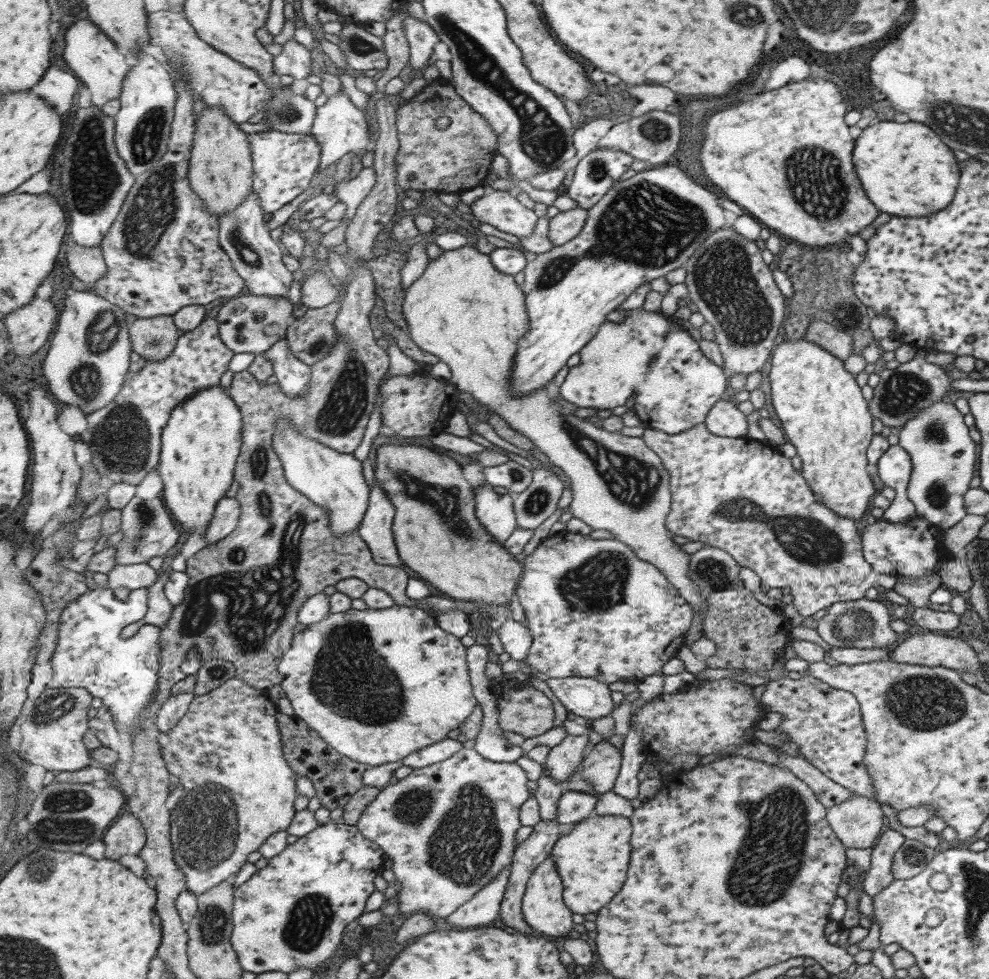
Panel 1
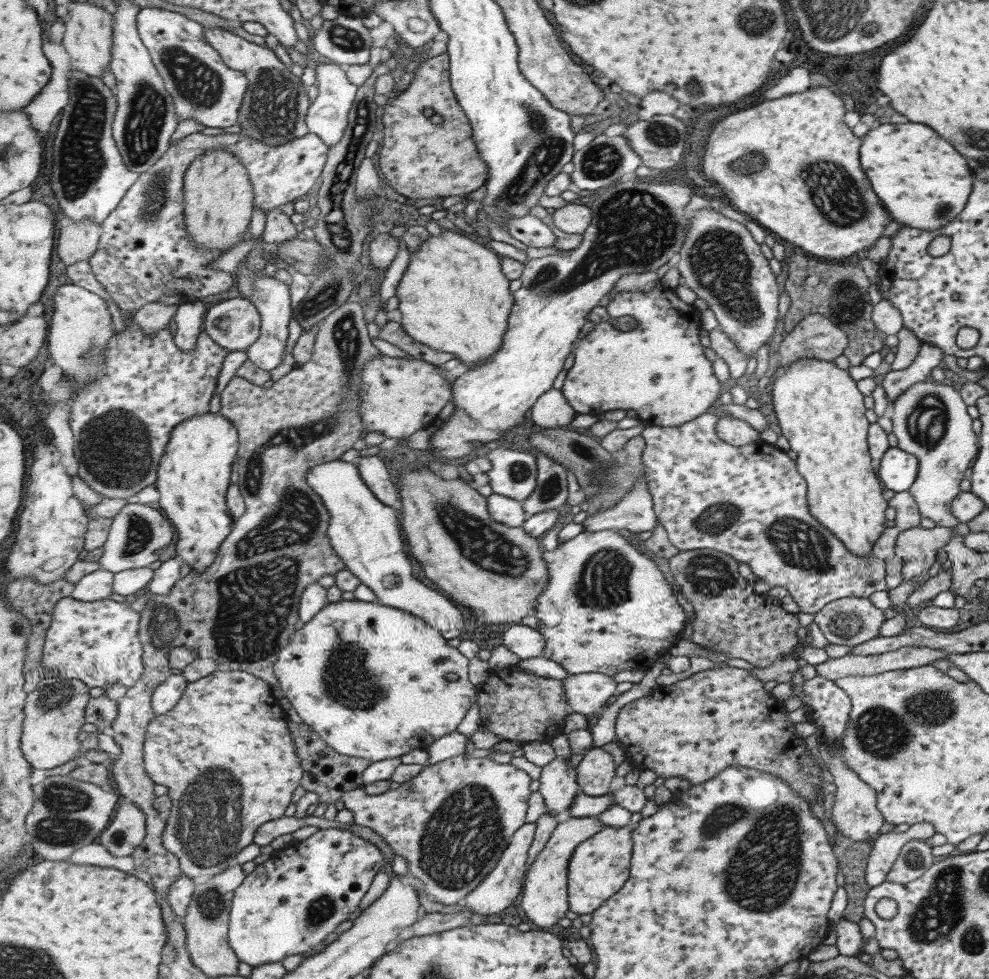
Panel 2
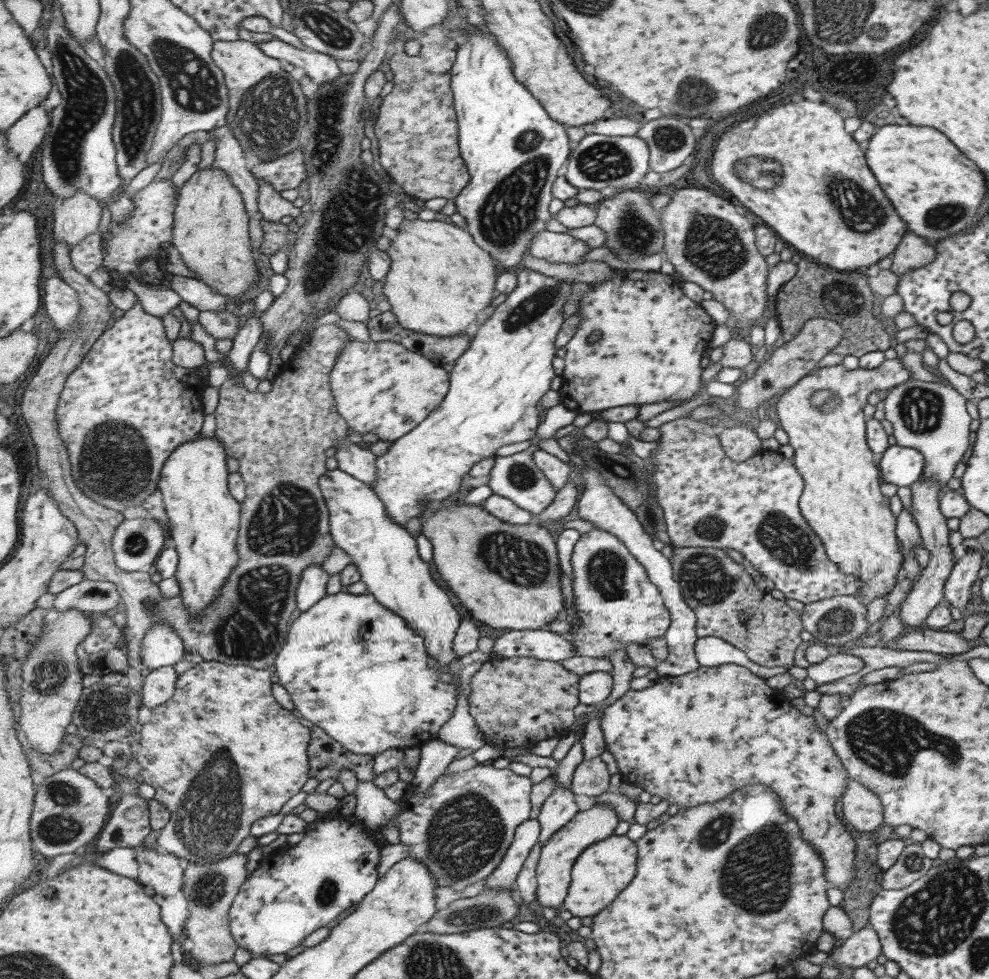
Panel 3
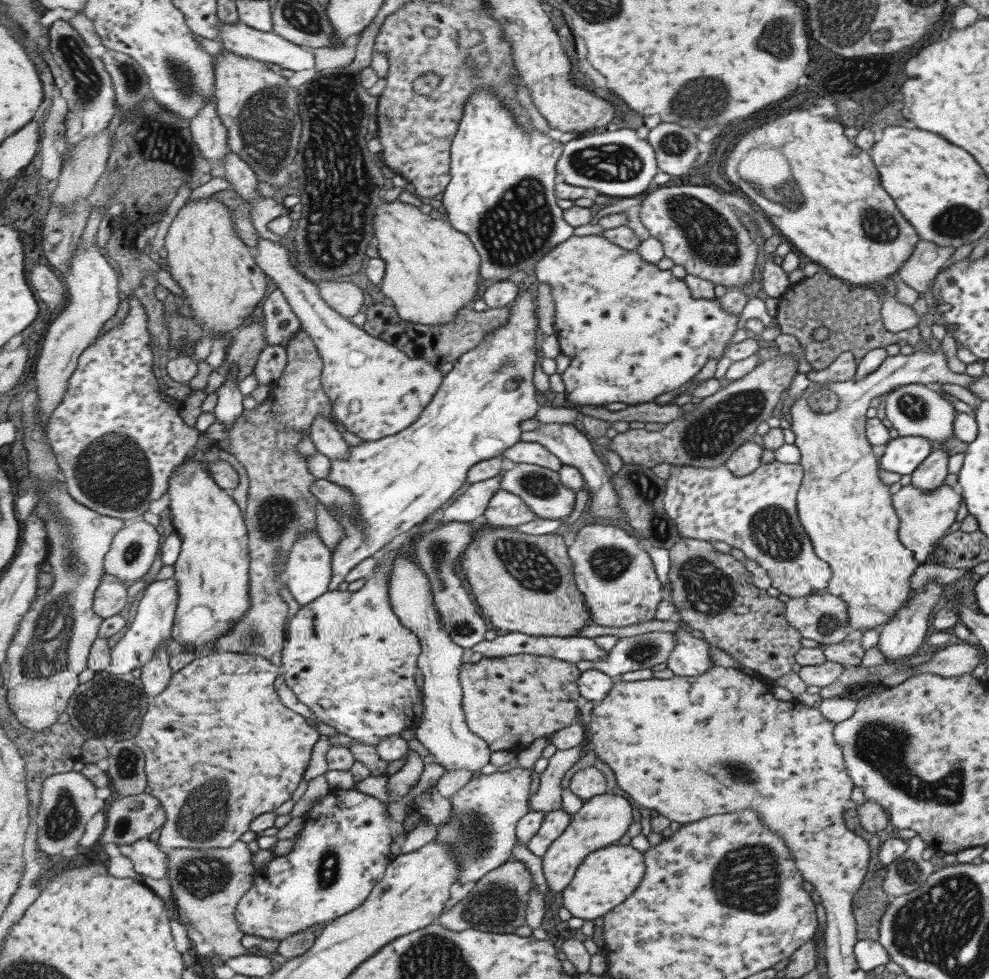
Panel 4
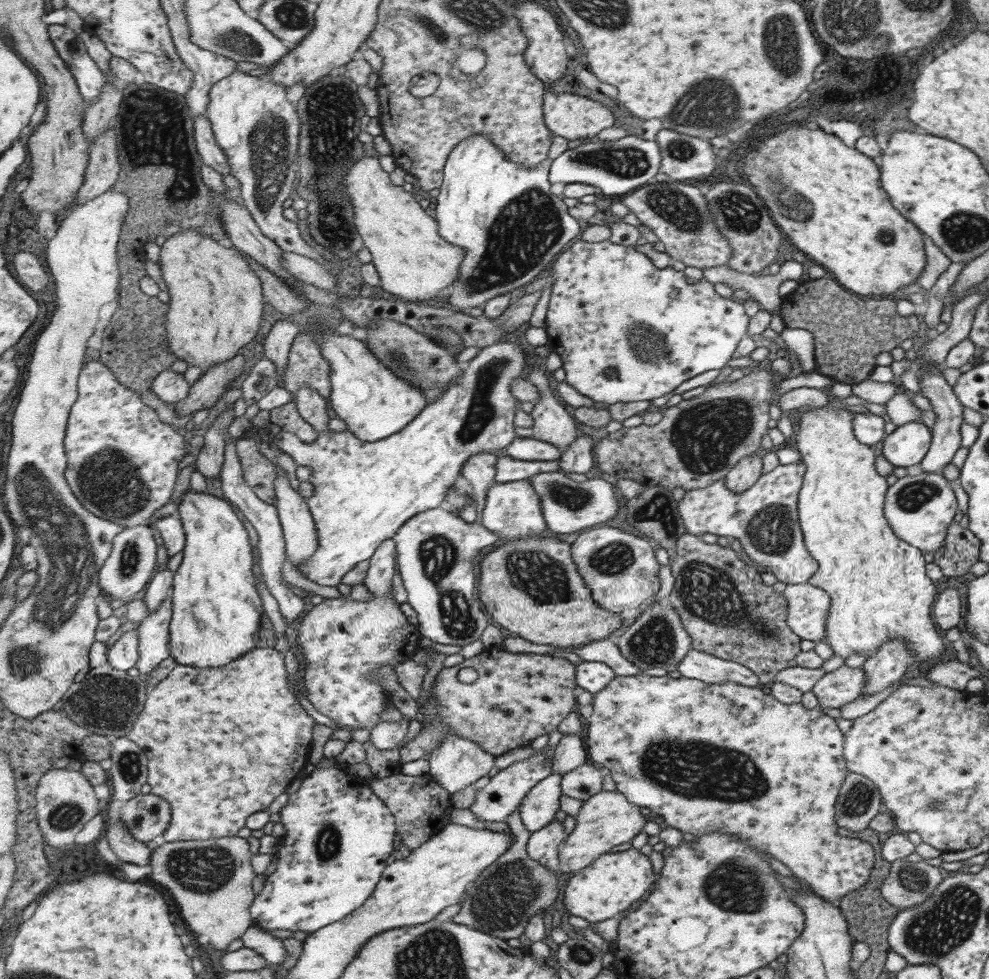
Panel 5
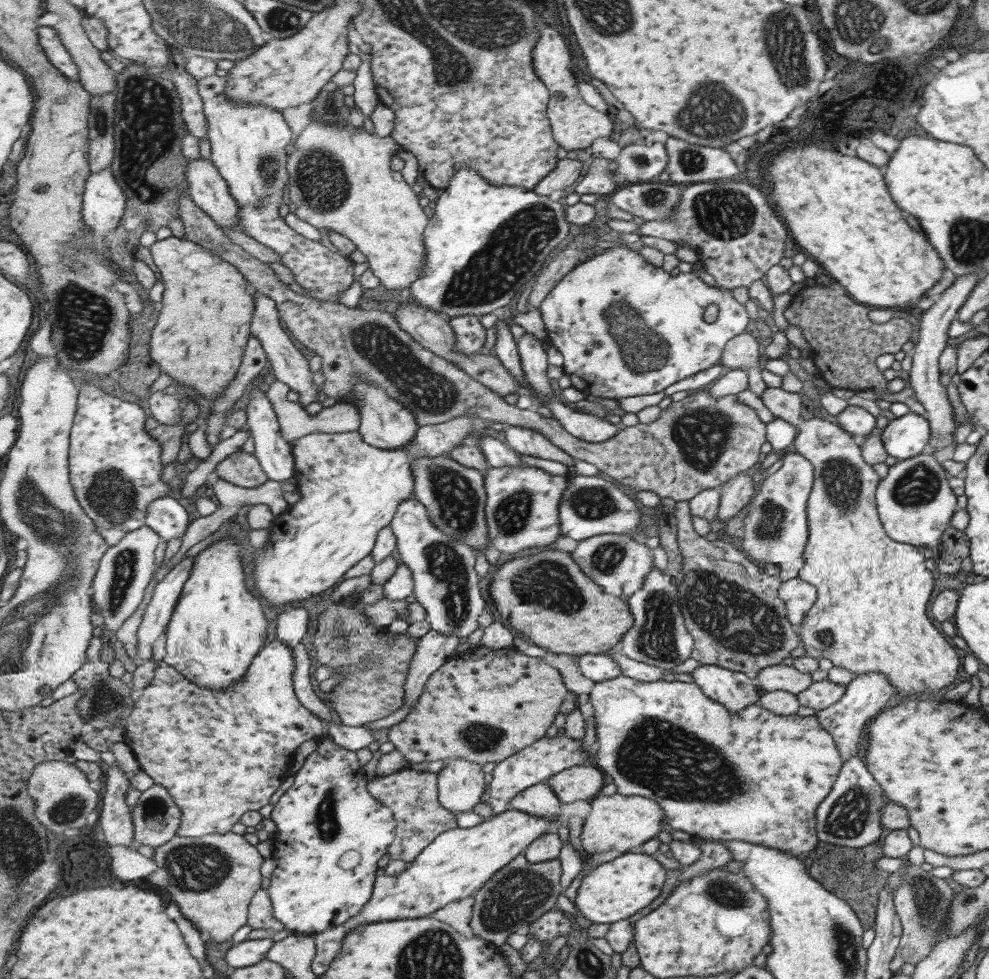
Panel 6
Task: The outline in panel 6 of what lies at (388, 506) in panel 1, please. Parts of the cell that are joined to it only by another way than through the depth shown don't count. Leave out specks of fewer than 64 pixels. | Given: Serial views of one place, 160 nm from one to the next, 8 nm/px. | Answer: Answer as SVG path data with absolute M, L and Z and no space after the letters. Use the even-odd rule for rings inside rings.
M257 290L254 292L254 295L257 306L254 310L254 320L251 323L251 330L261 341L267 353L274 376L281 382L288 384L293 391L296 391L300 395L299 404L307 406L307 404L319 402L317 400L317 391L320 387L314 384L314 374L311 373L311 368L309 368L309 360L305 358L301 350L297 349L295 342L291 340L291 336L283 330L278 304L271 297Z

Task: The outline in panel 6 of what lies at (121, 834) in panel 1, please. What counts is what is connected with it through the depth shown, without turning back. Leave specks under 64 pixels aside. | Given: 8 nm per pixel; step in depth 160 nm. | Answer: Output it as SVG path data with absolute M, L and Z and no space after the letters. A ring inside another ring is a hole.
M154 783L142 792L137 806L131 807L135 840L155 850L176 837L183 813L176 798L165 786Z

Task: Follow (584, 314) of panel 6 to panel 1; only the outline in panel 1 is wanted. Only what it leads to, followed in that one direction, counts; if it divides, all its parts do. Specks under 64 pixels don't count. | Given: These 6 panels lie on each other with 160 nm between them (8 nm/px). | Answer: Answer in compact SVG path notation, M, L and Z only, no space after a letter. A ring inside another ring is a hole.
M487 190L470 208L480 222L518 238L534 234L540 219L534 209L523 206L511 191ZM641 307L629 310L621 322L605 321L602 324L593 340L581 350L579 364L569 368L560 391L564 399L575 406L601 410L623 406L631 396L635 396L635 411L646 428L679 434L706 421L707 415L725 392L725 384L723 372L707 358L699 341L687 330L673 327L669 316Z

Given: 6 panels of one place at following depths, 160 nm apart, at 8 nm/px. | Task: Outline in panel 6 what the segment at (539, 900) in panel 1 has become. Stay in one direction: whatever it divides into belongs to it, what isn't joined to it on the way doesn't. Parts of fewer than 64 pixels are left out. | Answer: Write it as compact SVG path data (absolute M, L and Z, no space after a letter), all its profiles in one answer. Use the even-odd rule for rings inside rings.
M619 792L614 795L597 797L591 800L592 811L584 820L580 840L583 850L589 854L629 853L632 848L657 838L666 823L665 809L651 798L630 797Z

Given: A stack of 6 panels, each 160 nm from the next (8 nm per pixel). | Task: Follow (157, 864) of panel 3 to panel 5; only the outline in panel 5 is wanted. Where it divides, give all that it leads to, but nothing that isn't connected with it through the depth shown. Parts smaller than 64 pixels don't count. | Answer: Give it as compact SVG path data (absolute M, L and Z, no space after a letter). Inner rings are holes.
M116 804L108 808L108 824L110 831L106 831L105 837L114 854L123 862L131 862L138 865L150 864L151 850L145 842L134 837L131 831L126 829L125 823L119 818Z

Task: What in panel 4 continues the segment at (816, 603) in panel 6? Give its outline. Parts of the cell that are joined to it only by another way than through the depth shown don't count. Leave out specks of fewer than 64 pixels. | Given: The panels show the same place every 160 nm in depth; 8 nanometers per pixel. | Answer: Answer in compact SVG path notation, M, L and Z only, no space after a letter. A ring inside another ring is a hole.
M941 347L937 350L931 350L931 348L925 348L924 350L919 350L912 352L907 355L896 354L894 356L887 356L881 364L872 371L863 377L859 381L853 381L853 379L847 381L834 381L831 383L815 383L810 382L809 386L800 394L799 397L795 399L791 407L789 407L789 416L791 416L791 422L789 423L788 432L794 434L794 445L799 449L800 459L798 463L802 466L803 479L801 479L801 485L799 486L797 495L796 495L796 514L799 520L800 525L803 527L805 534L811 542L811 547L813 548L815 557L825 561L828 564L829 570L831 571L831 576L829 577L826 589L824 590L827 594L835 595L837 598L841 598L843 602L846 602L847 606L847 625L850 626L851 630L869 630L870 628L879 629L881 625L885 625L889 619L893 618L893 615L897 614L897 611L901 609L901 606L905 604L909 597L914 592L913 589L909 587L909 578L913 576L913 571L918 566L918 562L911 558L911 552L907 551L899 543L898 540L898 519L893 511L893 506L891 505L891 496L888 492L888 487L885 484L882 484L878 478L878 456L876 455L877 450L875 450L866 439L864 433L864 424L866 421L865 410L869 408L869 400L876 396L881 396L881 394L888 393L890 390L893 390L895 387L903 386L906 384L923 384L923 385L937 385L937 384L958 384L959 386L967 386L972 379L968 376L961 376L960 374L955 374L949 370L947 366L947 359L945 358L945 353ZM821 388L828 388L837 396L837 404L831 412L821 413L813 412L811 410L811 405L809 401L813 398L815 392L819 392Z

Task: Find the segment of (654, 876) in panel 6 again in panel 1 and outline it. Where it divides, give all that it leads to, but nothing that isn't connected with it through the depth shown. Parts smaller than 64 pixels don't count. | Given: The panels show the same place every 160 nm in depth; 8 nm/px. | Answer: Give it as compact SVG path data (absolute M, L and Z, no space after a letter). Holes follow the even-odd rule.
M618 814L584 818L567 829L549 854L556 862L564 882L567 906L577 914L598 913L619 894L626 884L632 859L631 818Z

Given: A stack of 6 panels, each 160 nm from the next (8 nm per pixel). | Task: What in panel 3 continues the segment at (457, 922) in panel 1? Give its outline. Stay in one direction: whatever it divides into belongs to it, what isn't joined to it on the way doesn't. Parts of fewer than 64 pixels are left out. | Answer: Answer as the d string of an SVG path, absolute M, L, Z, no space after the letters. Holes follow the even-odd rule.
M530 819L518 826L513 844L509 847L498 869L485 881L483 888L516 890L516 880L520 870L524 867L534 846L539 842L539 834L541 834L541 824L537 819Z

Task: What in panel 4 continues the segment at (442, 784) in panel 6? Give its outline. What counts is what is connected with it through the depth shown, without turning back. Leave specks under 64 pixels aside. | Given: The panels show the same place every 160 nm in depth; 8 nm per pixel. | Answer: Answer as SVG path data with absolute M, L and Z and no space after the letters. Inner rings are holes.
M411 552L397 555L390 580L390 595L395 614L402 620L403 626L414 630L422 643L418 667L424 676L422 691L426 710L421 726L413 734L429 749L434 762L446 770L470 770L472 773L481 770L489 764L493 751L486 740L470 729L466 719L460 676L466 649L455 644L445 629L443 615L439 615L439 607L434 602L430 578Z

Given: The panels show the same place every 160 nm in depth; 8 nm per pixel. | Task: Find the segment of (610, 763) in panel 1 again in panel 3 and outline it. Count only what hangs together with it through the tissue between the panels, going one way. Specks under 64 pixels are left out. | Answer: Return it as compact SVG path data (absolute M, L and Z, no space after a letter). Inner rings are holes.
M600 757L584 760L574 774L570 788L575 794L601 796L611 789L611 772Z

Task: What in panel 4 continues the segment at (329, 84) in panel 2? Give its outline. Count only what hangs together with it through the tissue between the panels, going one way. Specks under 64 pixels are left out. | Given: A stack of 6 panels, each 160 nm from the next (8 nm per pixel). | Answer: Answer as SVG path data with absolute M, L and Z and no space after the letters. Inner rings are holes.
M239 21L238 24L225 24L221 22L217 28L221 28L223 35L219 42L224 45L224 50L233 50L235 54L241 57L249 57L258 59L263 63L274 63L283 69L292 72L301 70L311 70L317 68L316 53L312 49L294 44L274 32L267 33L266 31L255 30L254 27L247 26L246 23Z

